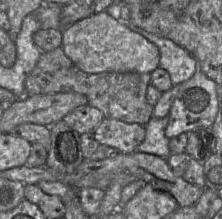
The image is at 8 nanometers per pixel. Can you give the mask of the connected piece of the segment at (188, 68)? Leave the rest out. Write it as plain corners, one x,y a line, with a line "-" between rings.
136,26
136,32
158,47
159,67
169,73
173,86
180,85
194,75
197,60
186,49
138,26

